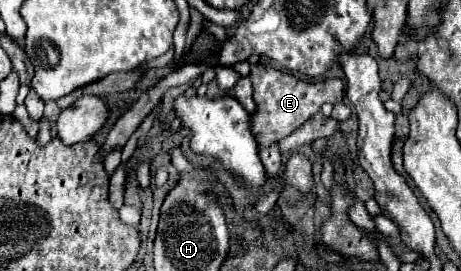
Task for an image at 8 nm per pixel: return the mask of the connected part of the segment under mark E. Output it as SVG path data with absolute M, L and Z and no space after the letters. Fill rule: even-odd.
M252 65L250 79L254 85L254 101L258 105L256 115L252 115L252 129L260 143L260 147L270 145L272 141L280 141L294 133L306 119L310 119L314 113L320 111L324 103L340 103L344 85L340 79L326 79L318 83L306 83L300 79L294 79L290 73L278 71L270 65Z

